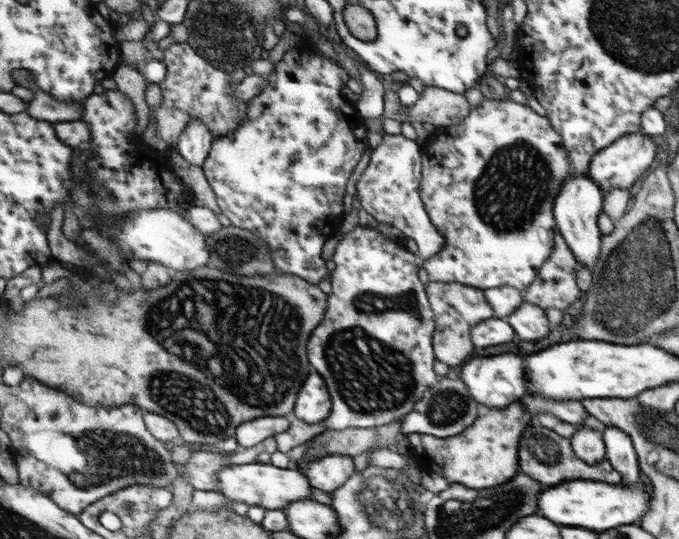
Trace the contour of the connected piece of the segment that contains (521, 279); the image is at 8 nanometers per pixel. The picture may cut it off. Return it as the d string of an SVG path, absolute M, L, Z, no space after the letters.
M484 99L480 105L473 107L468 112L466 118L460 124L452 126L444 126L438 128L435 134L435 140L430 143L424 143L421 146L422 167L421 167L421 184L420 194L424 203L426 212L430 217L432 224L444 235L444 246L440 252L436 252L434 256L426 258L426 262L422 262L422 267L427 270L431 280L440 282L459 282L468 286L480 287L483 290L498 288L508 285L516 287L524 294L529 288L538 274L538 268L550 257L550 250L554 246L554 230L557 228L556 214L553 212L554 202L557 200L560 186L572 176L576 174L574 166L571 165L570 155L567 152L562 135L554 129L549 118L539 115L533 107L510 100Z

